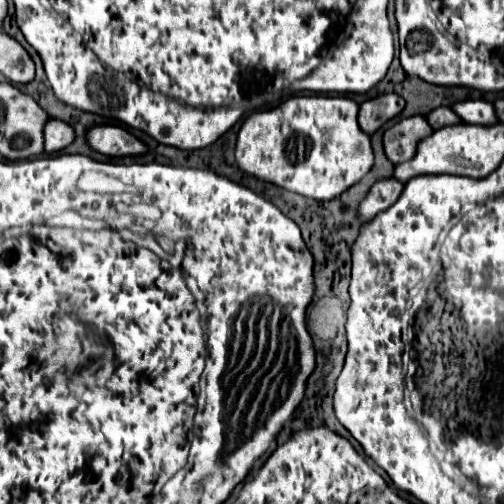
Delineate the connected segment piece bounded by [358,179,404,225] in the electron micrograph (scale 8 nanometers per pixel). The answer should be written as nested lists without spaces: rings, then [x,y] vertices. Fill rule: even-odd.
[[[380,179],[380,181],[376,181],[372,187],[370,187],[370,191],[368,191],[368,195],[360,201],[360,205],[358,205],[358,219],[360,219],[360,223],[368,223],[368,221],[372,221],[380,211],[384,211],[388,205],[392,205],[392,203],[396,203],[396,199],[400,197],[400,193],[402,193],[402,183],[400,181],[396,181],[396,179]]]

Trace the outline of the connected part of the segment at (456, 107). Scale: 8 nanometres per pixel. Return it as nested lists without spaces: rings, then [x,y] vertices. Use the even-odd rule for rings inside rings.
[[[458,101],[452,105],[452,111],[464,123],[496,123],[492,103],[488,101]]]

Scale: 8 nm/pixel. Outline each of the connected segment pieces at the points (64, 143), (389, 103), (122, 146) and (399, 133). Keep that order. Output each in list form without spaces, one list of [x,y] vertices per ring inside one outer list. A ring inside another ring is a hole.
[[[48,119],[44,125],[44,153],[54,153],[64,147],[68,147],[74,141],[74,129],[60,121],[60,119]]]
[[[386,93],[374,99],[368,99],[360,105],[358,123],[360,129],[368,135],[372,135],[376,129],[380,129],[386,121],[396,117],[404,109],[404,99],[396,93]]]
[[[92,125],[86,129],[86,143],[108,157],[126,157],[140,155],[146,151],[144,143],[140,143],[132,133],[128,133],[120,125]]]
[[[422,115],[406,117],[384,131],[382,143],[386,157],[392,163],[402,163],[404,159],[412,157],[412,151],[416,151],[416,143],[424,139],[424,135],[430,135],[432,127],[428,127],[428,121]]]

